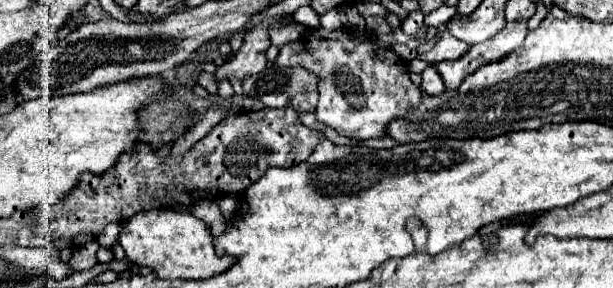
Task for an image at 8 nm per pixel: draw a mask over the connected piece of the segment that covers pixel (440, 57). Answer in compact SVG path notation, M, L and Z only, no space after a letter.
M445 31L443 37L439 39L439 43L431 51L427 51L427 53L423 53L419 57L425 59L425 61L429 61L429 63L433 63L433 65L437 65L441 61L461 59L461 55L465 55L465 51L469 51L469 47L471 47L469 43L461 43L459 39L453 39L453 35L449 35Z

